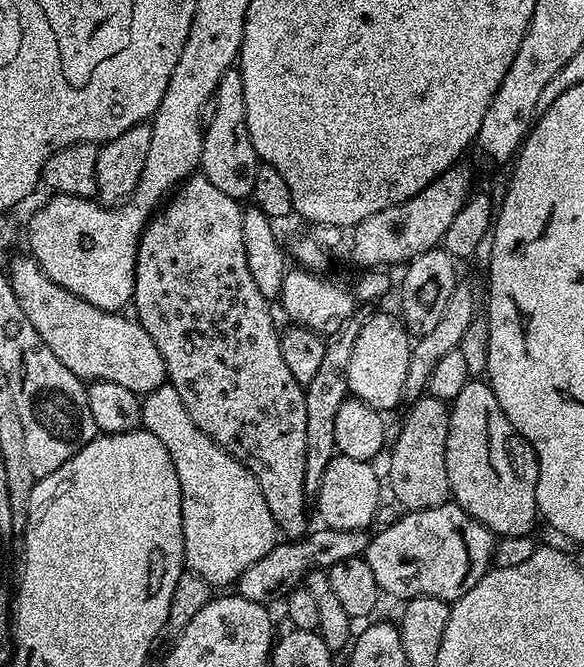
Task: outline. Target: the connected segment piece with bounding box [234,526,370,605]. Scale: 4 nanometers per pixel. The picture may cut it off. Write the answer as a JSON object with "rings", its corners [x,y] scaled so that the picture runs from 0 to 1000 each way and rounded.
{"rings":[[[536,790],[519,807],[507,807],[498,813],[476,813],[462,825],[462,831],[442,837],[435,849],[421,849],[421,855],[401,877],[402,886],[428,903],[457,907],[459,900],[469,898],[471,894],[485,895],[509,880],[526,865],[533,852],[558,855],[572,849],[572,843],[586,843],[586,837],[622,834],[623,826],[630,822],[632,808],[632,799],[623,795]]]}

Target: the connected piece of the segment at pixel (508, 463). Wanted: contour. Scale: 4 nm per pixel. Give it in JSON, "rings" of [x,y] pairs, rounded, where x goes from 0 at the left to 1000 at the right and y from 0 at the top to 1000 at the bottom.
{"rings":[[[803,568],[801,576],[791,579],[784,597],[772,601],[767,625],[771,645],[764,651],[764,717],[772,748],[805,778],[817,780],[851,805],[906,802],[913,796],[909,792],[916,793],[921,786],[918,702],[884,703],[877,691],[877,636],[860,609],[853,609],[853,597],[846,597],[842,580],[827,568]]]}

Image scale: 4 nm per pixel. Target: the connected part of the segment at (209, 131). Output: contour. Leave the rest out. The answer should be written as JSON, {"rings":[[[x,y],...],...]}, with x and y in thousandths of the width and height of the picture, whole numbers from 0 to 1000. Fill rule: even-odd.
{"rings":[[[399,99],[373,117],[373,129],[366,148],[360,156],[363,175],[354,175],[346,192],[342,211],[341,256],[380,291],[394,291],[394,297],[418,303],[430,295],[435,285],[435,267],[442,250],[442,235],[435,225],[435,213],[428,213],[428,195],[421,189],[421,141],[414,135],[414,111],[409,100]]]}

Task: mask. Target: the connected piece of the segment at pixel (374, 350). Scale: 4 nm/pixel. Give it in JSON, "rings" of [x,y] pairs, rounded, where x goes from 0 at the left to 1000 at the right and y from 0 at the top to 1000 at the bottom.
{"rings":[[[651,468],[646,474],[634,475],[623,487],[615,487],[606,531],[599,531],[598,589],[646,615],[671,612],[678,604],[687,604],[695,573],[695,549],[702,549],[702,499],[690,480],[671,474]]]}

